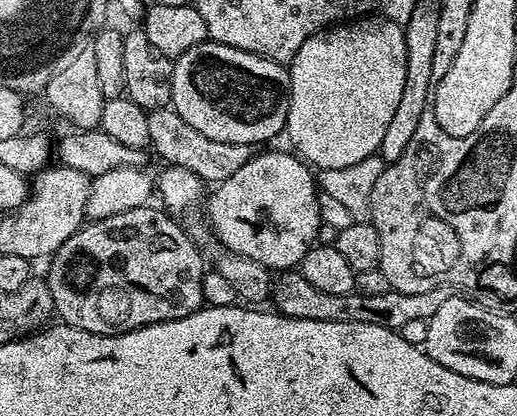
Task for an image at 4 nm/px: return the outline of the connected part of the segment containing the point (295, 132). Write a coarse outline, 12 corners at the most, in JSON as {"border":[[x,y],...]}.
{"border":[[363,16],[288,64],[284,134],[318,172],[381,151],[405,29]]}

